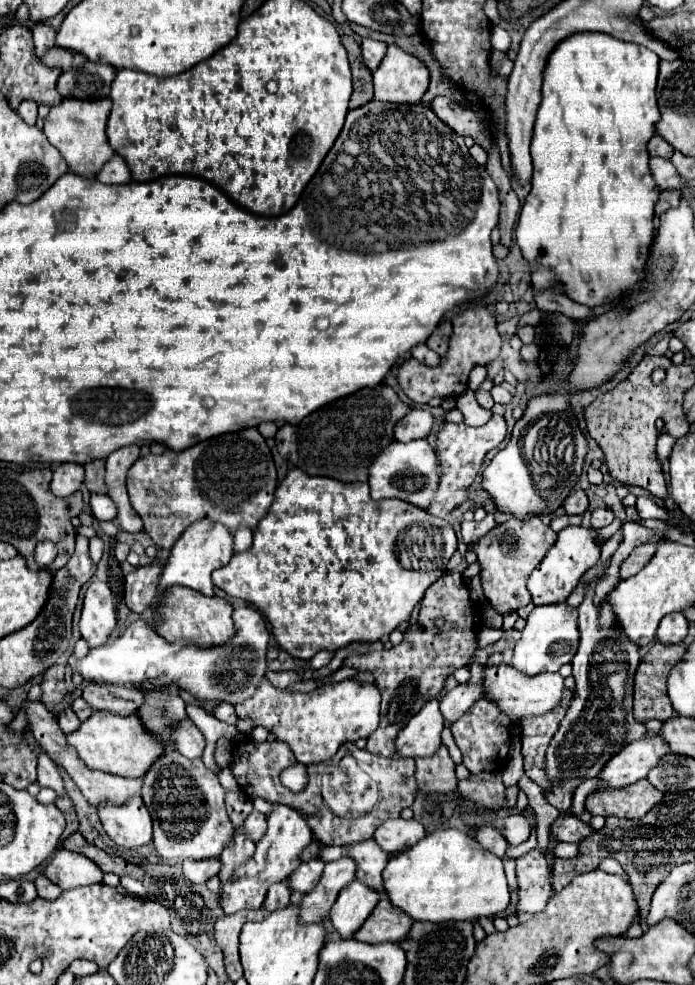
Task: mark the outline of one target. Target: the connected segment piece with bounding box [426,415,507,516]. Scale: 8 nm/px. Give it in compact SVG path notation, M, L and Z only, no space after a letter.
M492 415L490 420L480 426L480 428L470 428L466 424L442 424L440 432L436 434L438 438L438 448L436 448L436 458L438 458L438 490L426 508L434 516L446 516L458 506L462 506L468 500L468 490L474 482L474 478L480 472L480 466L484 462L484 456L496 448L507 434L507 424L504 416Z

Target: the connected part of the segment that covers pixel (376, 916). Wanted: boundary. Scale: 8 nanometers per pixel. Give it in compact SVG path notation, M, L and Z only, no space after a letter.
M382 896L374 912L354 934L354 940L366 942L366 944L398 942L402 940L402 936L406 936L406 932L410 930L410 924L412 924L412 918L408 918L404 912L394 908L390 900Z

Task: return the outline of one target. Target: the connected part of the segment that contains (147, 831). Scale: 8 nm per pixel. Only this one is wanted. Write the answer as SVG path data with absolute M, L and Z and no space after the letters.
M134 794L124 804L100 800L96 810L106 834L118 846L138 848L152 842L152 818L142 802L142 796Z

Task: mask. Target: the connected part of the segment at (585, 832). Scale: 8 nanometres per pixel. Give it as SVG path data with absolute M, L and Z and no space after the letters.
M564 814L560 818L556 818L550 826L550 836L556 840L556 842L574 842L578 844L580 840L584 840L586 836L590 836L594 830L580 822L576 816L572 814Z

